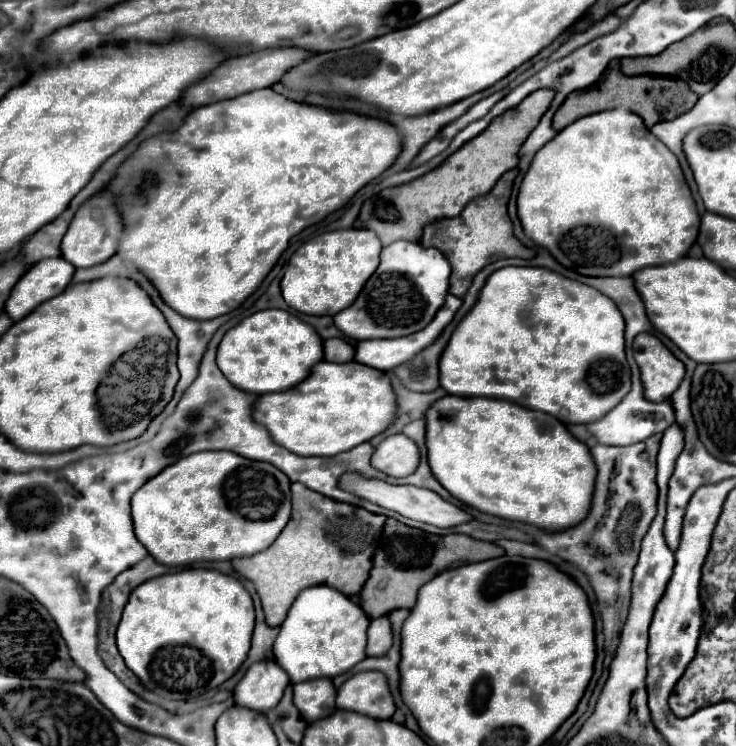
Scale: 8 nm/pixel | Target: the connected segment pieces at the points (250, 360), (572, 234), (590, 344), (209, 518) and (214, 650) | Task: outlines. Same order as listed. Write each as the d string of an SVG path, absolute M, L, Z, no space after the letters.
M261 310L243 318L231 328L217 350L217 366L225 378L247 392L267 394L285 392L303 382L311 368L323 360L321 336L287 310Z
M625 108L579 118L549 140L535 154L521 182L517 212L523 232L537 246L547 248L559 264L583 276L633 276L647 266L671 264L687 256L701 226L677 158L659 138L653 138L637 114Z
M507 266L489 276L487 284L483 286L483 290L479 294L477 304L469 310L469 314L455 328L445 352L441 354L441 362L439 362L441 388L445 388L447 394L455 394L455 396L489 396L489 398L503 398L503 400L519 402L519 404L531 402L533 410L547 412L547 414L555 416L557 420L561 420L563 424L589 424L589 422L595 422L597 418L603 418L609 410L613 410L613 406L617 406L617 402L621 402L621 398L625 398L625 394L629 394L631 368L625 358L623 332L625 332L625 322L623 322L621 312L617 310L615 302L611 298L605 298L605 294L601 294L599 290L593 290L587 284L569 280L547 268Z
M227 450L197 452L167 466L135 492L131 500L135 536L157 562L173 568L187 568L195 562L253 556L267 550L285 528L291 514L289 486L289 478L267 462L247 460Z
M187 568L133 590L117 628L117 648L141 684L167 700L191 700L231 678L251 648L255 610L243 584L217 570Z

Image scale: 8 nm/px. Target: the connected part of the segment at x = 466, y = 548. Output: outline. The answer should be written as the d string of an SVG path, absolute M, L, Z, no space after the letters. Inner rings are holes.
M387 518L381 534L381 544L385 550L375 550L373 568L369 572L365 586L359 592L359 606L371 620L381 618L391 610L399 608L397 592L401 592L401 608L411 610L415 606L417 590L431 578L435 578L439 572L453 566L463 566L467 562L481 562L505 554L501 546L495 546L491 542L481 542L465 534L447 534L447 536L427 534L423 530L403 526L395 518ZM377 590L397 590L397 592L377 592Z

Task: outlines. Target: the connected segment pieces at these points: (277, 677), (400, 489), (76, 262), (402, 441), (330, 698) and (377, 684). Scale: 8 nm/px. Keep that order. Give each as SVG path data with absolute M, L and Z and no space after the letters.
M261 660L255 662L239 680L239 684L233 690L233 698L237 706L245 706L253 712L267 714L279 704L287 684L289 678L285 670L277 666L277 662Z
M345 472L341 476L341 484L339 484L343 490L363 498L363 500L369 500L373 504L379 504L387 510L393 510L405 518L411 518L411 520L419 520L419 522L427 522L427 524L433 524L433 526L439 526L439 528L449 528L449 526L457 526L457 524L463 524L463 522L469 522L471 516L465 514L461 508L445 502L439 494L427 490L427 488L415 488L415 486L391 486L383 480L373 480L373 478L363 478L363 474L357 474L357 472Z
M101 190L95 196L91 196L75 214L67 234L63 236L61 242L61 256L71 262L75 268L91 268L97 264L107 262L115 250L117 250L117 238L121 232L121 222L119 222L119 214L113 206L111 194Z
M395 434L395 436L385 438L377 446L377 450L371 458L371 464L377 470L385 472L387 476L403 478L403 476L409 476L417 470L417 466L419 466L419 448L405 434Z
M317 678L313 682L301 682L293 686L293 704L301 710L307 722L327 718L335 710L335 688L331 680Z
M359 672L337 688L337 710L389 720L395 712L387 678L381 672Z

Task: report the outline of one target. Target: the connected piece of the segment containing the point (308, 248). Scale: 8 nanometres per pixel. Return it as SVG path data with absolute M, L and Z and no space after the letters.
M333 230L315 236L295 250L281 280L285 302L303 314L337 314L349 306L379 266L381 240L371 230Z

